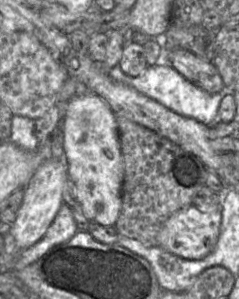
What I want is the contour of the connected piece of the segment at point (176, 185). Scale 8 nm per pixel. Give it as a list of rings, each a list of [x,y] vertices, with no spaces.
[[[116,116],[124,164],[122,206],[115,223],[118,233],[140,241],[146,246],[158,246],[157,237],[164,222],[176,211],[190,206],[197,190],[205,185],[207,169],[192,153],[169,139],[123,116]]]

